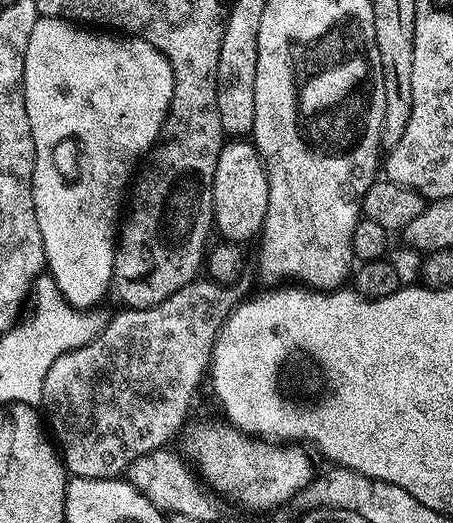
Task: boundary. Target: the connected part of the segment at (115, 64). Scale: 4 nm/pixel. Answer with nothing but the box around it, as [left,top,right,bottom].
[23,16,171,310]

